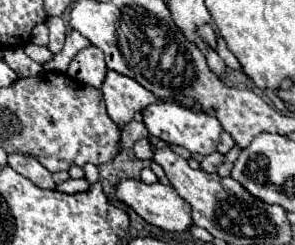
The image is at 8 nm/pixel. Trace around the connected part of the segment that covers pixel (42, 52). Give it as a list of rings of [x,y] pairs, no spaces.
[[[29,43],[29,45],[25,47],[25,53],[27,53],[33,61],[37,61],[39,65],[45,65],[47,61],[51,61],[51,59],[53,59],[53,53],[51,53],[47,47],[33,45],[33,43]]]

